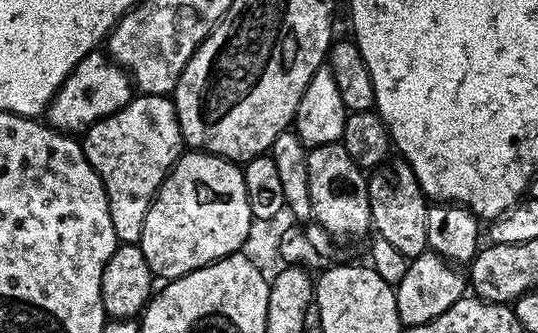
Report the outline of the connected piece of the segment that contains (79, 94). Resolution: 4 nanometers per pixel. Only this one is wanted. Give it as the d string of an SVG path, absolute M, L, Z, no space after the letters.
M93 52L83 58L70 72L70 76L60 85L60 91L48 105L47 125L61 132L87 131L89 126L101 118L109 118L134 97L134 83L128 73L104 52Z

